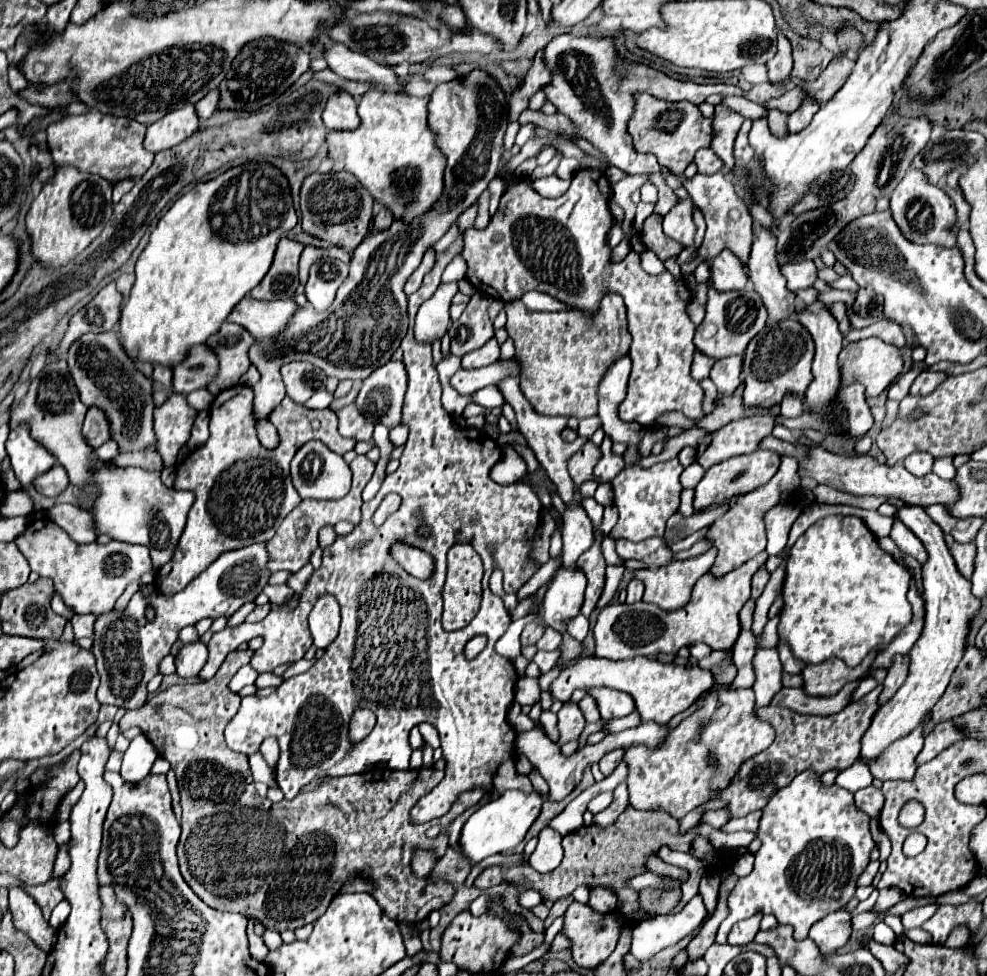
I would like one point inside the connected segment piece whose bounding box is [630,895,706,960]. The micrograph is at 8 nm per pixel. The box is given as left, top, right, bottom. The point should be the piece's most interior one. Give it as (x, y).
(650, 936)

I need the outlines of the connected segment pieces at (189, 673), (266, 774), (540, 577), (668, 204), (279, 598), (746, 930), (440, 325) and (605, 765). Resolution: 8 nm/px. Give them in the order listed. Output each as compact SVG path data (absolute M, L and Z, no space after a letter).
M200 641L184 645L176 655L176 675L182 679L196 677L208 659L208 647Z
M260 752L249 756L249 765L255 782L264 783L268 787L276 785L274 769L266 763Z
M561 556L557 559L550 558L541 568L524 584L517 592L518 601L522 601L526 597L534 594L541 586L547 584L562 564Z
M656 173L652 179L648 179L650 183L654 183L656 187L658 187L658 193L660 193L660 197L658 197L658 203L656 203L656 207L654 207L654 215L666 215L676 203L678 203L678 197L674 195L674 191L664 183L664 179L662 179L662 173Z
M266 585L264 593L268 595L270 603L274 603L274 605L282 605L284 601L288 601L288 597L294 595L286 585Z
M757 913L751 918L734 923L730 933L728 933L728 943L730 945L748 945L748 943L752 943L754 935L759 931L762 917L761 913Z
M442 283L436 293L422 303L414 327L414 335L420 343L432 343L434 339L442 339L450 325L450 301L456 291L456 283Z
M614 749L614 751L606 753L606 755L602 757L602 761L600 761L600 769L602 769L602 773L604 773L604 775L610 775L610 773L620 765L622 755L624 755L624 749Z

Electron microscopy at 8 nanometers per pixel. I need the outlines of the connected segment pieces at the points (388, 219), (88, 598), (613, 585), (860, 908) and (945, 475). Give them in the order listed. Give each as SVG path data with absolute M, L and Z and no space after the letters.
M380 209L380 213L374 217L374 229L388 229L392 223L392 215L390 215L390 209Z
M34 519L24 535L16 539L16 545L28 559L30 569L40 577L50 577L64 603L78 615L108 613L124 593L126 585L130 581L138 581L140 575L152 569L150 553L142 545L128 545L122 541L110 541L106 545L78 545L68 537L64 529L48 519Z
M606 567L606 587L604 587L604 593L602 593L600 601L598 601L598 609L604 609L612 601L614 593L616 593L616 589L620 585L622 573L624 573L624 567Z
M874 888L874 891L872 891L870 897L866 901L860 902L857 907L851 911L851 915L857 915L859 913L871 910L872 907L875 905L879 895L879 890L877 888Z
M940 457L940 459L936 459L932 471L934 471L938 477L942 477L942 479L952 479L954 473L956 473L956 469L954 469L954 465L952 465L952 457Z

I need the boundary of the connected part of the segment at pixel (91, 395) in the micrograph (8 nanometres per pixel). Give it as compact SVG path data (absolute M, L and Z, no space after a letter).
M88 333L68 349L66 359L74 383L80 391L80 401L86 407L98 407L104 411L110 423L110 437L118 443L118 451L132 453L156 449L156 437L152 429L152 379L146 379L134 361L126 357L126 351L122 349L116 333Z

